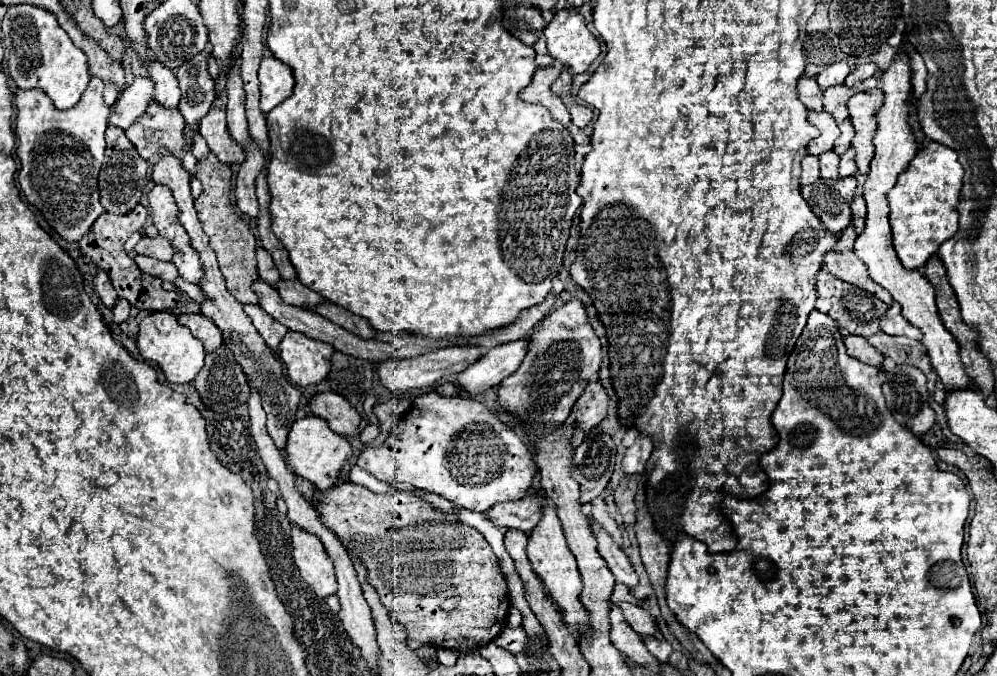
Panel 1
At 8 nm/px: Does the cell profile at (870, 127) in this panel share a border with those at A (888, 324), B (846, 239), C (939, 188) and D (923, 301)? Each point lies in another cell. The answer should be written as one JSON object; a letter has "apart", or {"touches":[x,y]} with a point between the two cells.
{"A":"apart","B":"apart","C":"apart","D":{"touches":[876,128]}}

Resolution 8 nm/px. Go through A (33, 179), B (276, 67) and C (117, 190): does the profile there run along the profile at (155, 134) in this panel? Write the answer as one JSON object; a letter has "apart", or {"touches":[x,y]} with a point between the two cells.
{"A":"apart","B":"apart","C":{"touches":[134,146]}}

